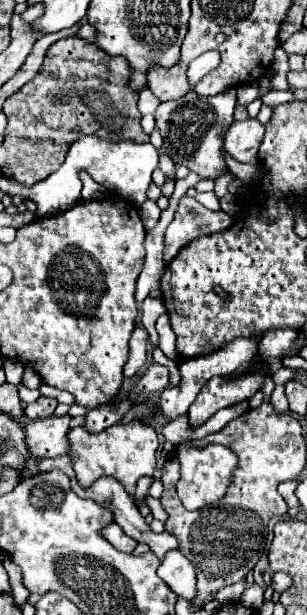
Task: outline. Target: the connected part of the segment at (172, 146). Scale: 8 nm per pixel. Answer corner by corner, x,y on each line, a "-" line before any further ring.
231,87
213,97
199,97
193,91
183,99
161,103
155,111
157,129
163,137
163,149
173,159
175,165
187,165
189,171
197,173
203,179
219,179
229,173
225,157
223,157
223,139
227,127
235,121
233,111
237,105
237,89

